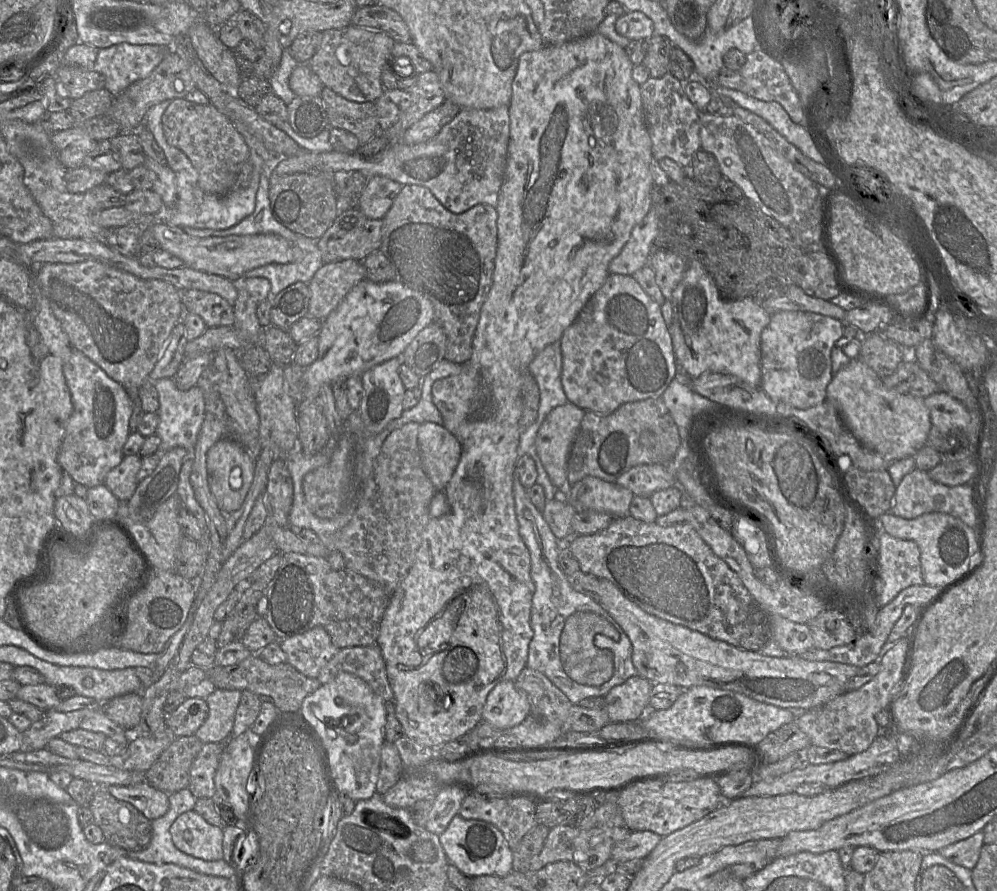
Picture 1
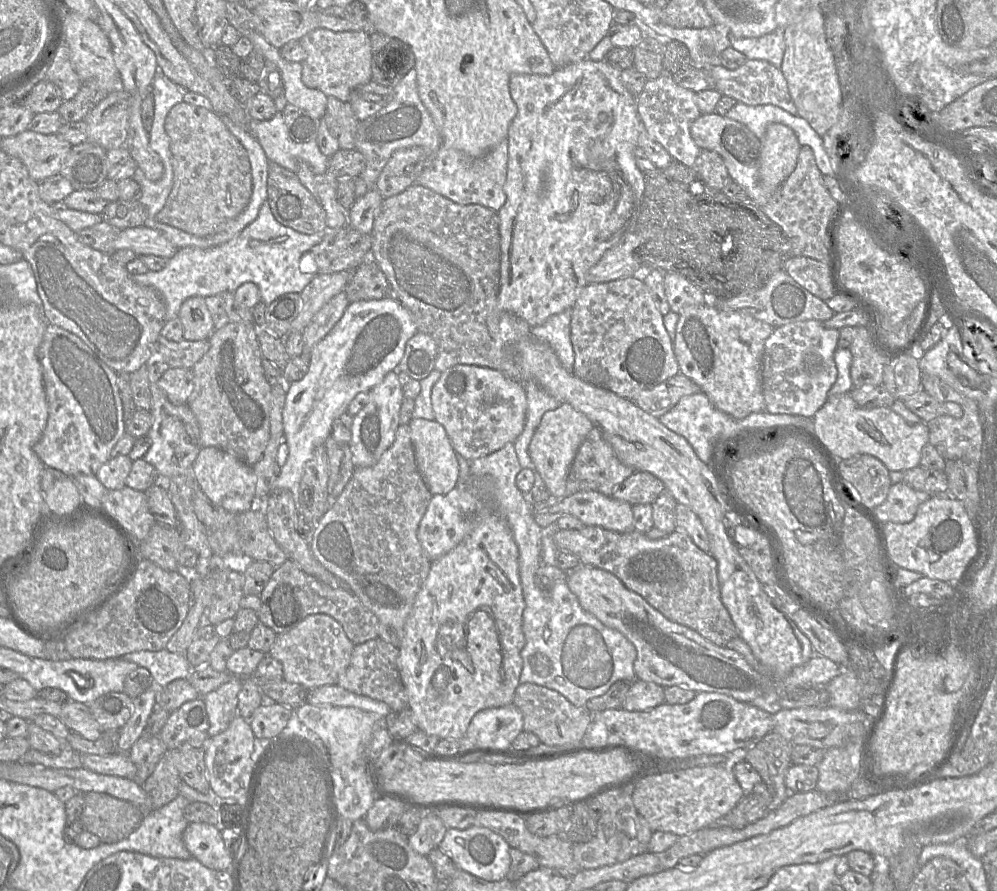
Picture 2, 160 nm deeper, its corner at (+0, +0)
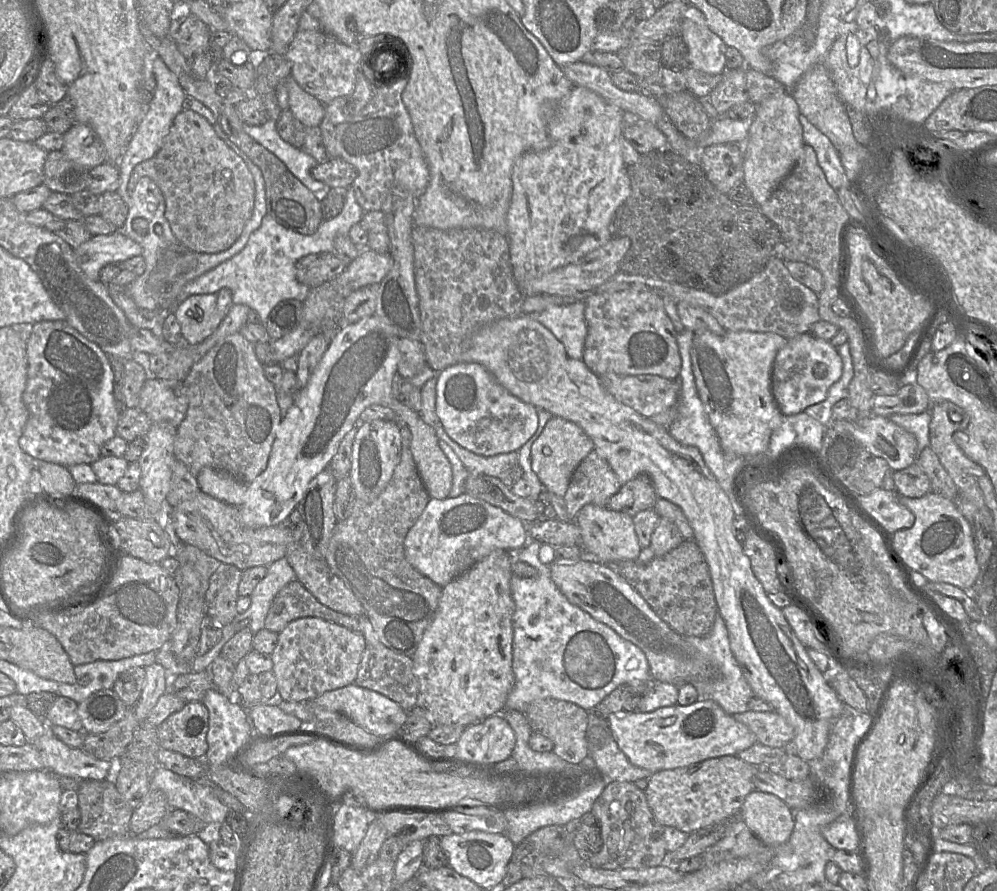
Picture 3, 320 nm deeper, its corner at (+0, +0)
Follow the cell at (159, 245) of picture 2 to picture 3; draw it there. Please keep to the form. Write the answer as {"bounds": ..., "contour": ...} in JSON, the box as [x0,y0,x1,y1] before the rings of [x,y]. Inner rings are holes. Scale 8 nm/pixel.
{"bounds":[74,231,142,280],"contour":[[[116,231],[109,235],[92,236],[88,241],[74,249],[78,263],[85,275],[93,280],[100,280],[101,269],[109,263],[122,263],[127,259],[142,254],[142,247]]]}

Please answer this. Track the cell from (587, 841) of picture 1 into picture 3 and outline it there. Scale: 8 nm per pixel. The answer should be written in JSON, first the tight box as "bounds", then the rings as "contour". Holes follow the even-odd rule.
{"bounds":[589,781,666,870],"contour":[[[613,781],[606,784],[594,802],[591,812],[599,820],[603,839],[602,849],[589,864],[597,869],[622,870],[659,866],[666,863],[664,826],[652,814],[644,791],[631,782]]]}

